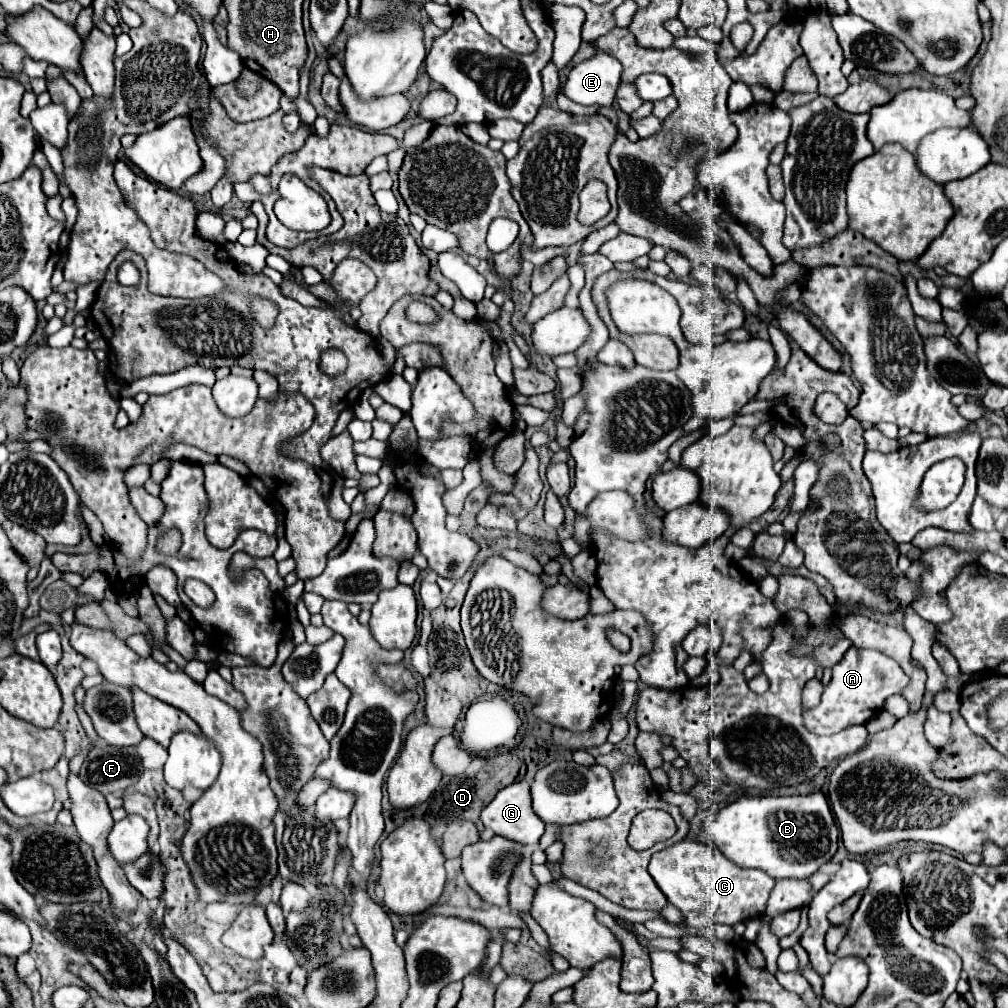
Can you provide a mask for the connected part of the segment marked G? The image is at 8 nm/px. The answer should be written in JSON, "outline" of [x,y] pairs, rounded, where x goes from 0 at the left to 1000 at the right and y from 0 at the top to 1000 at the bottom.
{"outline":[[[522,774],[498,782],[478,804],[478,817],[494,829],[528,839],[540,827],[540,815],[528,804],[526,778]]]}

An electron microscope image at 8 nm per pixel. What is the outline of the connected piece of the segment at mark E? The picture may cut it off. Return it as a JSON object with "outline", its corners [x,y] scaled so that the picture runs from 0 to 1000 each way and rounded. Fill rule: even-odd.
{"outline":[[[589,54],[563,73],[558,93],[577,105],[607,105],[617,65],[605,54]]]}

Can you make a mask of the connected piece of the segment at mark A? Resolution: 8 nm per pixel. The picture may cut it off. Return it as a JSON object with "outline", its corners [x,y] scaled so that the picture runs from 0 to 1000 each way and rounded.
{"outline":[[[843,641],[837,653],[825,663],[825,675],[817,681],[813,698],[796,706],[798,720],[812,730],[825,730],[845,718],[859,718],[869,706],[877,704],[877,696],[885,688],[895,688],[903,673],[883,651],[867,643]]]}

